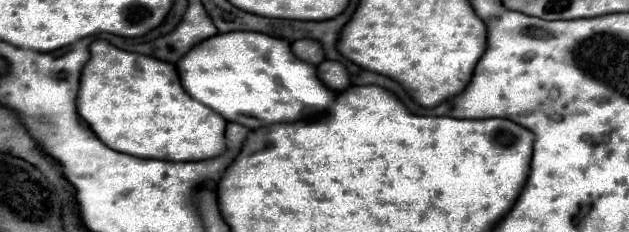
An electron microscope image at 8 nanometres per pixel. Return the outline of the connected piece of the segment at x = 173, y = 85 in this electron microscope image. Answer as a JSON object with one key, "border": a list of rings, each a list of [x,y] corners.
{"border":[[[94,39],[90,43],[90,59],[80,77],[78,115],[114,151],[144,159],[202,161],[226,149],[226,119],[182,89],[172,63],[122,51],[104,39]]]}

